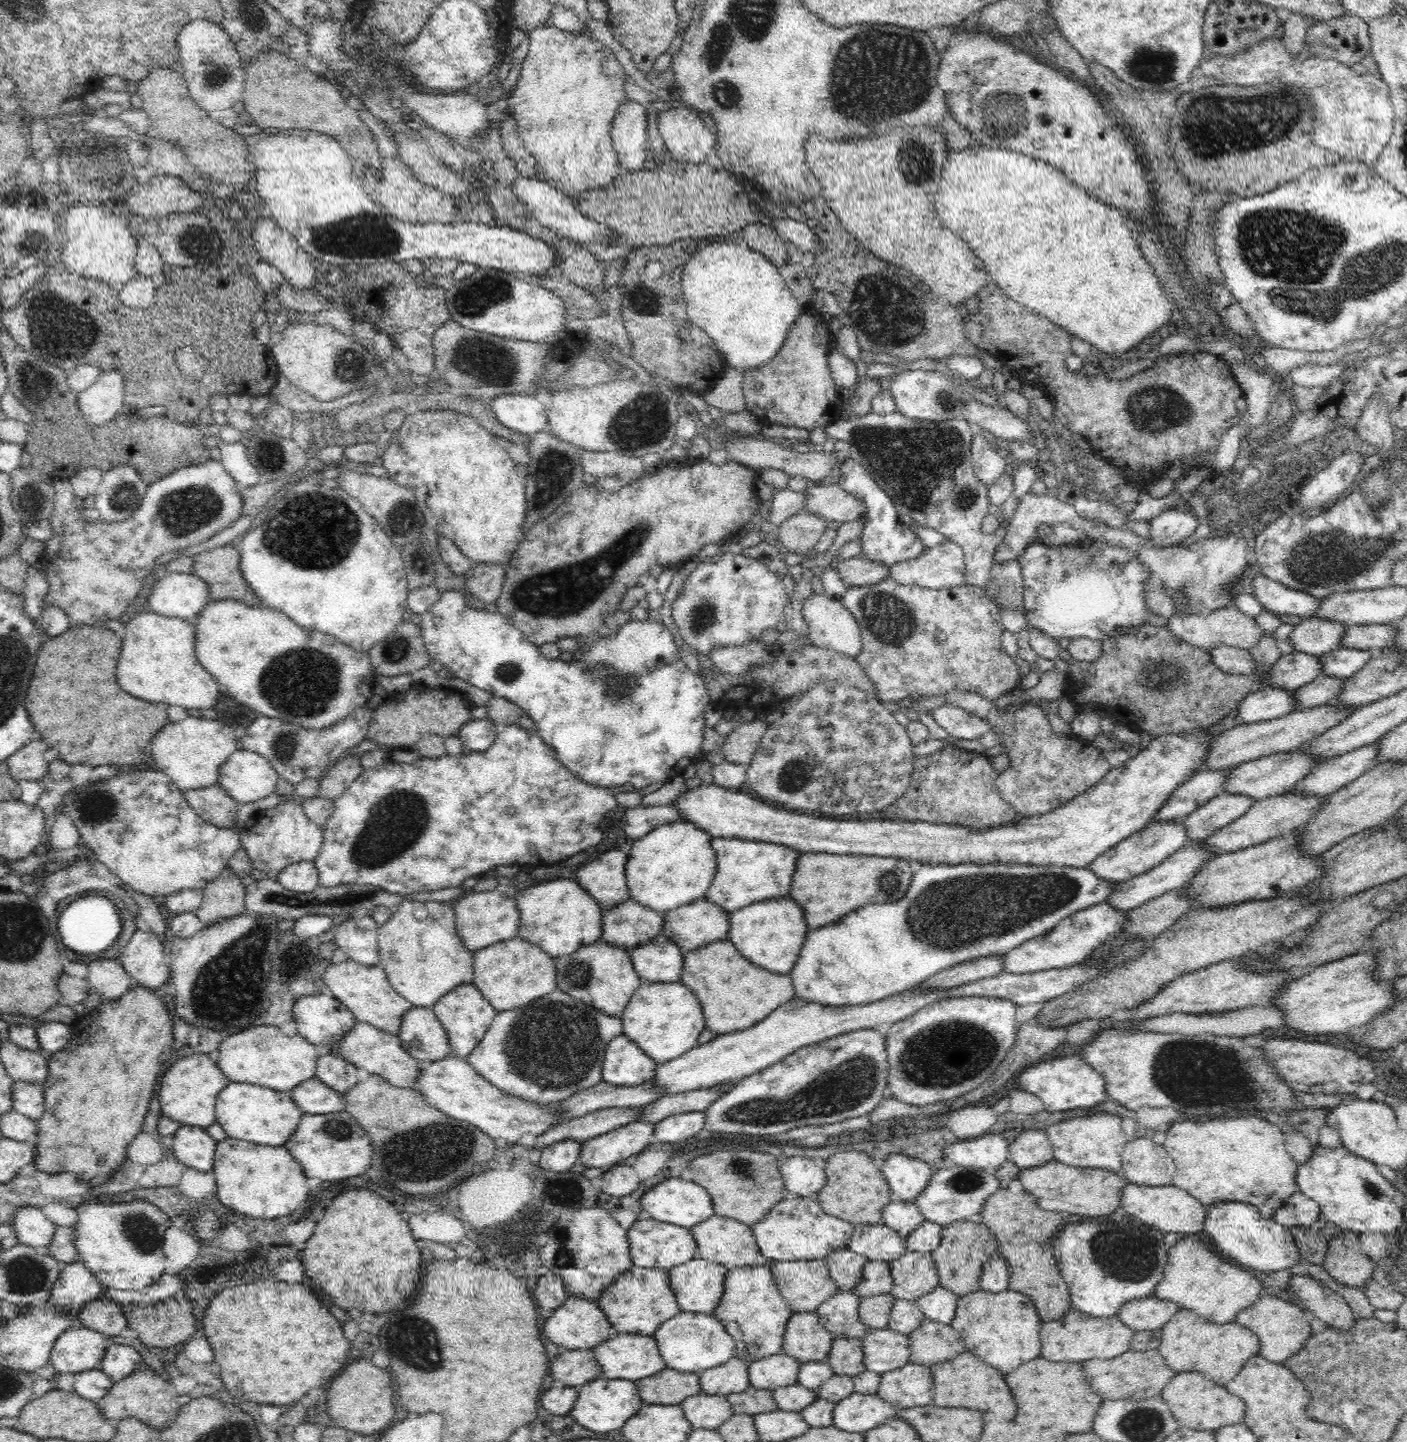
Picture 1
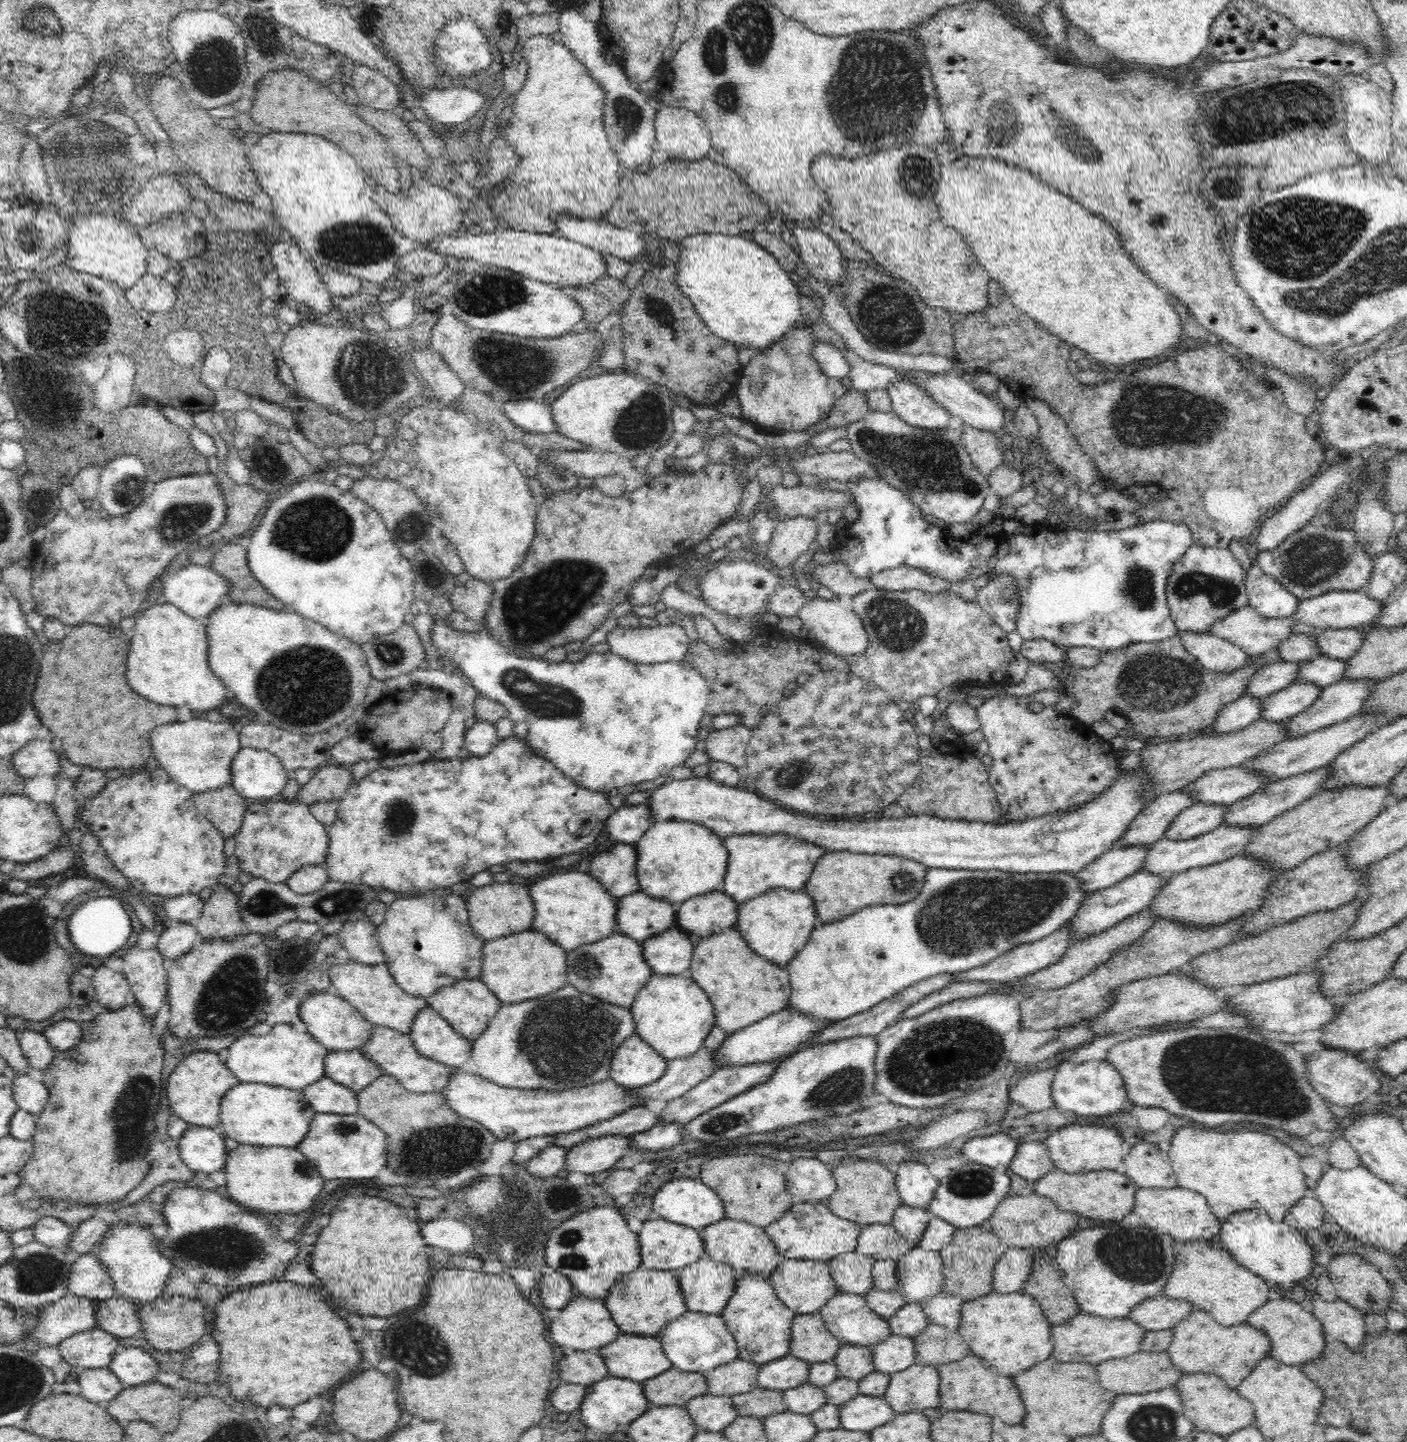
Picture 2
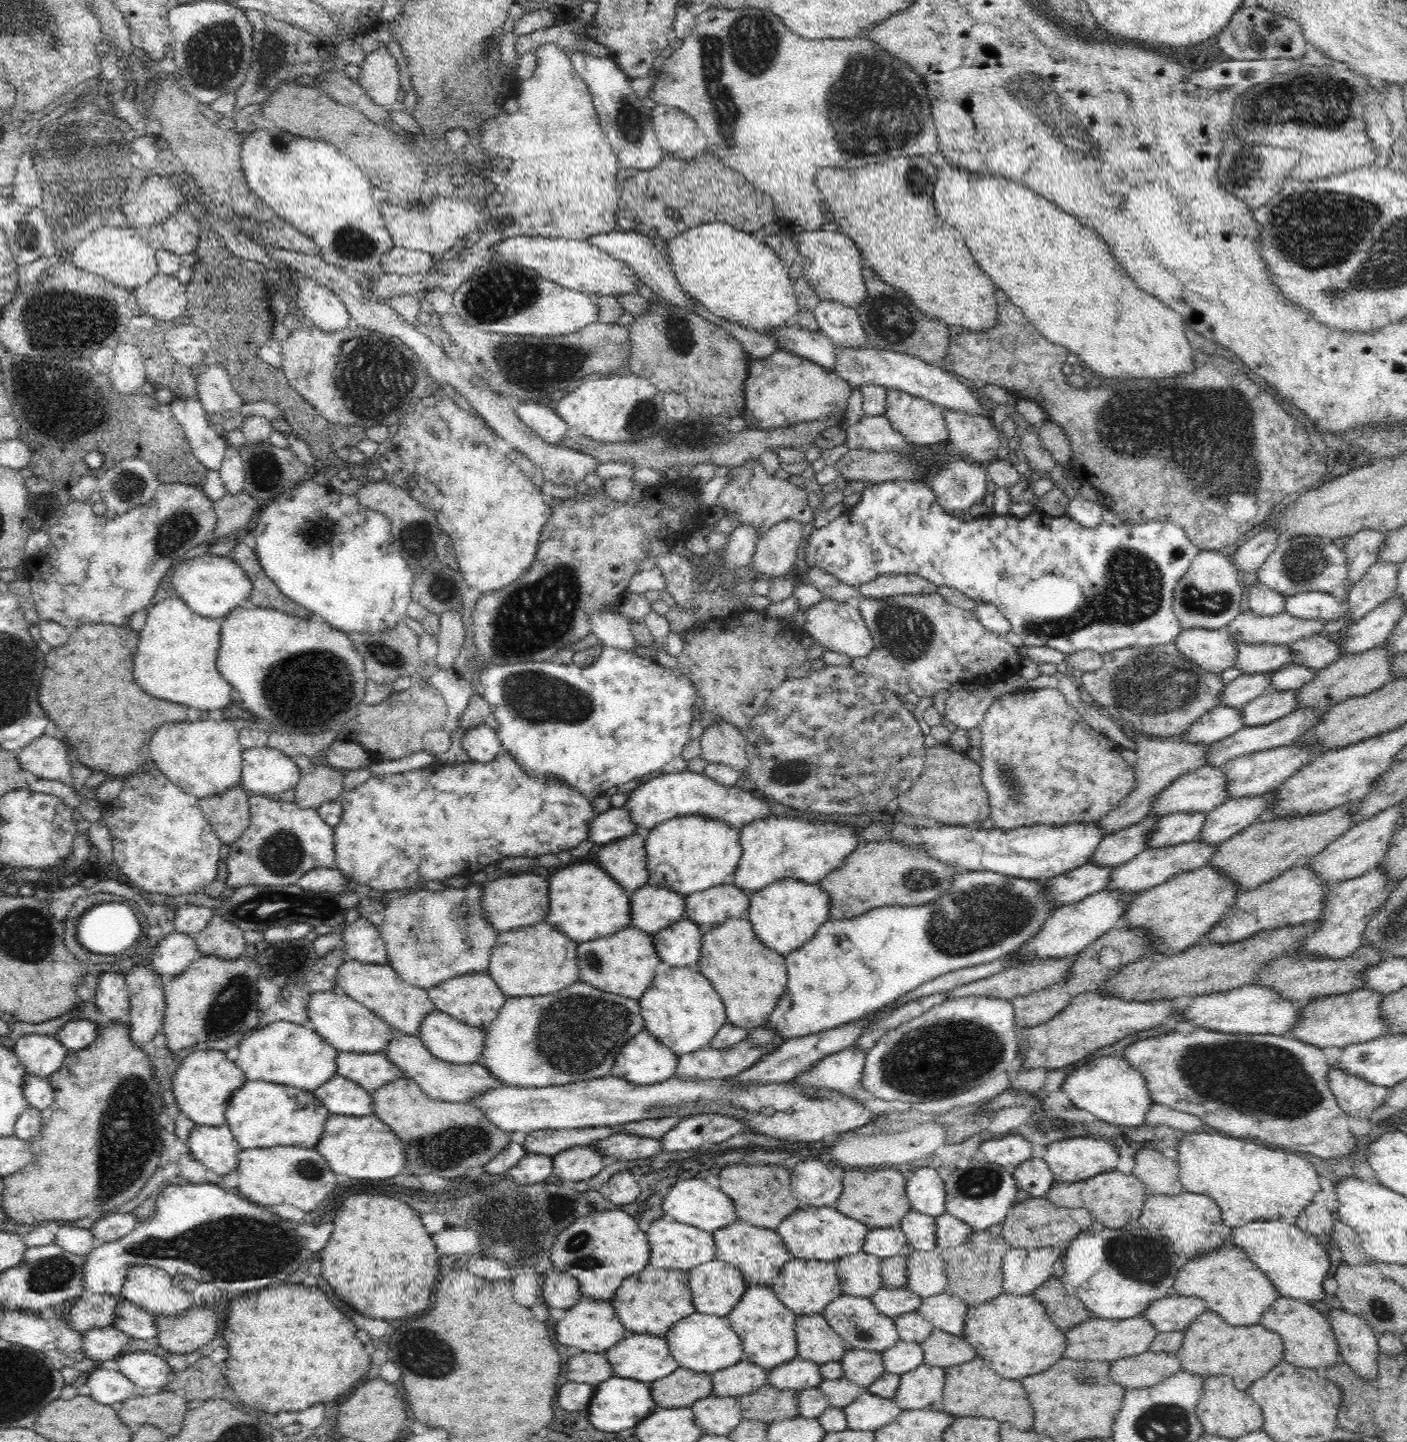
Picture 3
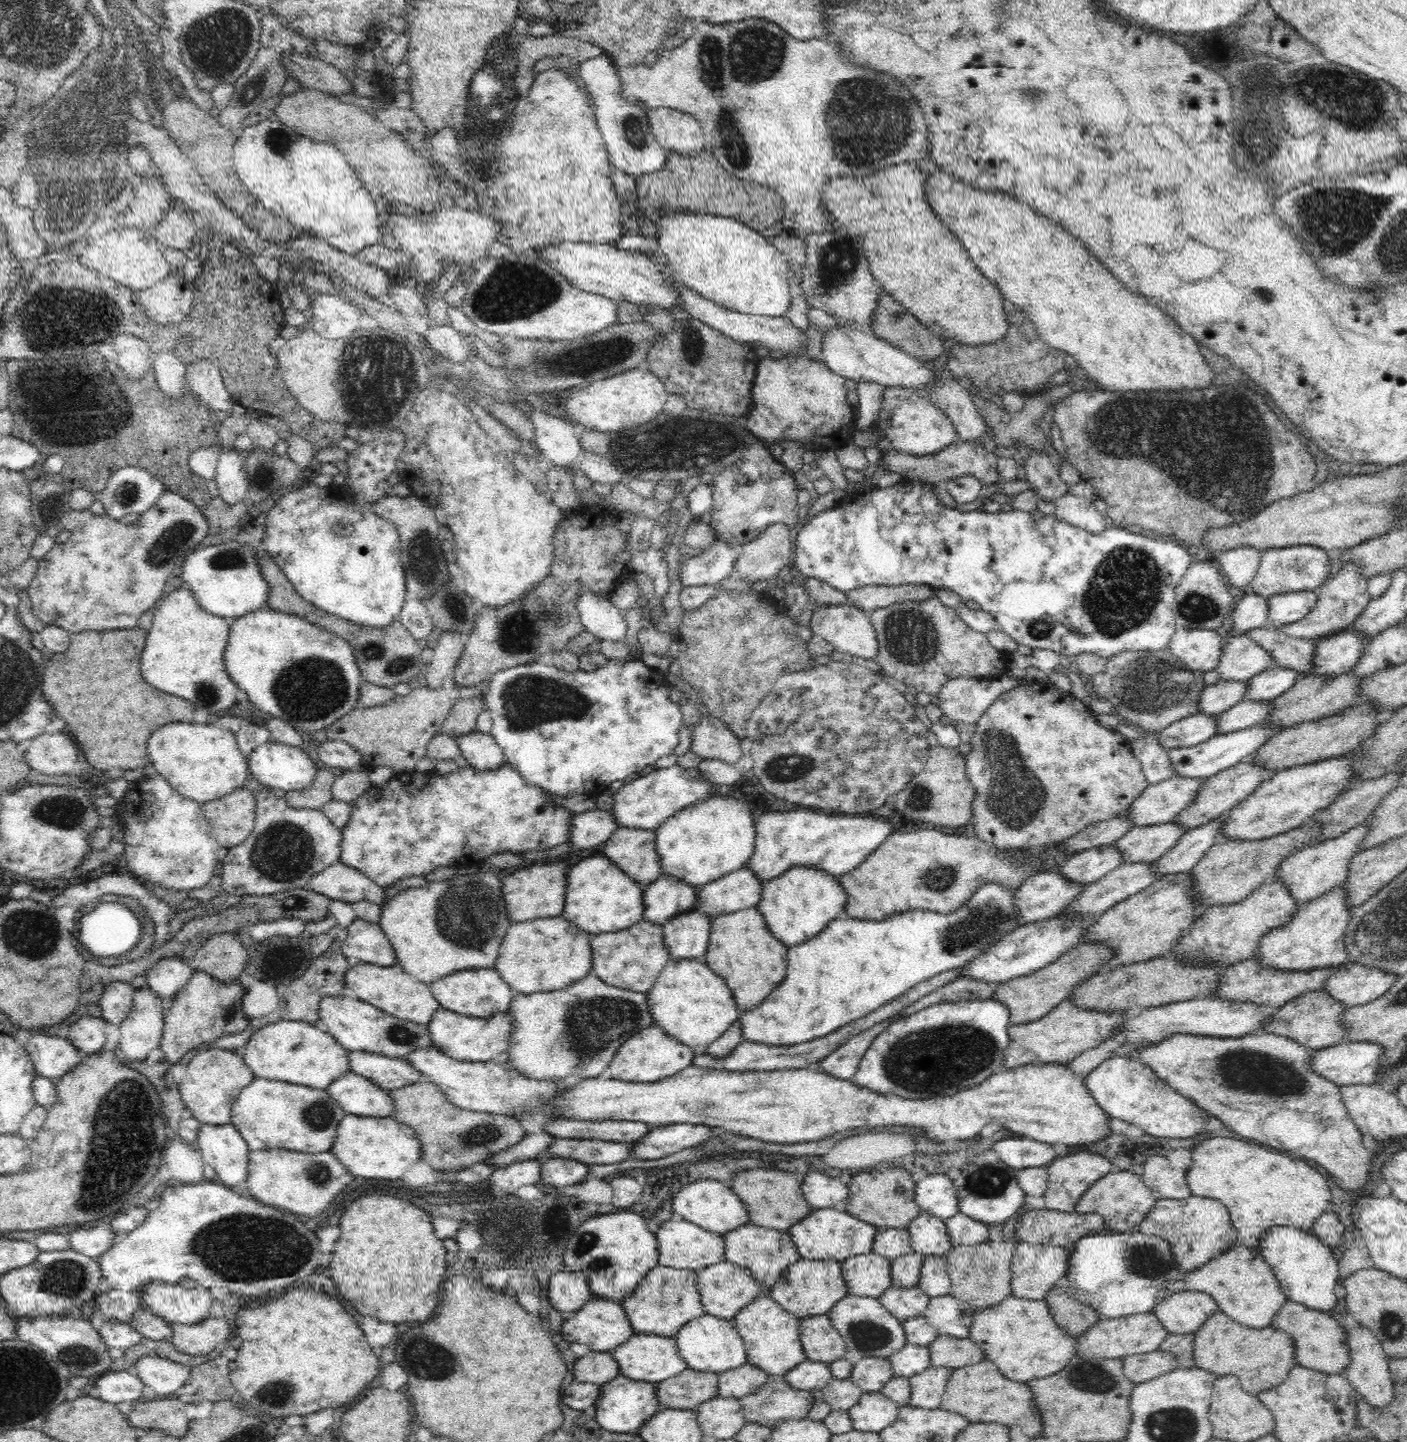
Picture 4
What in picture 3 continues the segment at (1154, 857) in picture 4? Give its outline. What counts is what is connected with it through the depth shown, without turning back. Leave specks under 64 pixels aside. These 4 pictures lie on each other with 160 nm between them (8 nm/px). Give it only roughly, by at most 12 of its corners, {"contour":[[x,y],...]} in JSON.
{"contour":[[1175,812],[1158,820],[1146,847],[1198,839],[1205,812]]}

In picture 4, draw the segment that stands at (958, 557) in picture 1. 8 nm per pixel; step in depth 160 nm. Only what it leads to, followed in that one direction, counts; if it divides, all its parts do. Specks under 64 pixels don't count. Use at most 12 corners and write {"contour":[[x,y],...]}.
{"contour":[[927,584],[870,585],[847,592],[869,612],[898,601],[936,597]]}

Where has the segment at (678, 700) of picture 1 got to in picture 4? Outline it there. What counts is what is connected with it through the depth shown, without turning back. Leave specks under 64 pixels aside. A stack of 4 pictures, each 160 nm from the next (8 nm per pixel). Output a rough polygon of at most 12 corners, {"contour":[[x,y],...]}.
{"contour":[[641,659],[484,685],[505,762],[560,797],[674,754],[681,706]]}

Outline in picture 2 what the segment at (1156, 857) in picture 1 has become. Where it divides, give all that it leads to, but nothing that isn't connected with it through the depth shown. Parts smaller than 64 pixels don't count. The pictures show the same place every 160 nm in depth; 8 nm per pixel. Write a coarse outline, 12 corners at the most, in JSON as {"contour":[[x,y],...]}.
{"contour":[[1148,845],[1114,846],[1076,874],[1088,894],[1142,871]]}

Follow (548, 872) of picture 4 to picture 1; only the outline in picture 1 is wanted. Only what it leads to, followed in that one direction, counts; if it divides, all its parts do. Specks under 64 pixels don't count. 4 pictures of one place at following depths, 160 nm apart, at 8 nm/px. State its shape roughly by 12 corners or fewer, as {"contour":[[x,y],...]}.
{"contour":[[504,888],[455,900],[461,943],[476,952],[517,936]]}

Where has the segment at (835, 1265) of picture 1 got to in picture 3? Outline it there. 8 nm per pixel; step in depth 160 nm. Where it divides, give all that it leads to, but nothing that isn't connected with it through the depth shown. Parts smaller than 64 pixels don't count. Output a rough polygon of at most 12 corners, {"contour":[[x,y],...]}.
{"contour":[[863,1251],[838,1260],[843,1292],[871,1297],[881,1258]]}

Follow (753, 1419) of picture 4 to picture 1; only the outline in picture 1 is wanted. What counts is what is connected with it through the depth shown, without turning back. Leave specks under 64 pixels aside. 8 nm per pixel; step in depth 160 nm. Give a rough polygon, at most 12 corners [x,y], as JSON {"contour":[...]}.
{"contour":[[754,1388],[727,1395],[736,1414],[777,1409],[772,1391]]}

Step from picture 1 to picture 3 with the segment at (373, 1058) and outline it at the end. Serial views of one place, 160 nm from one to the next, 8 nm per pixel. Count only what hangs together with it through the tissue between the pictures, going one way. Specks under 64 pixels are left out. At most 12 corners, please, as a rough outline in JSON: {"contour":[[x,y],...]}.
{"contour":[[398,1031],[382,1052],[434,1100],[469,1102],[501,1087],[479,1062],[436,1058]]}

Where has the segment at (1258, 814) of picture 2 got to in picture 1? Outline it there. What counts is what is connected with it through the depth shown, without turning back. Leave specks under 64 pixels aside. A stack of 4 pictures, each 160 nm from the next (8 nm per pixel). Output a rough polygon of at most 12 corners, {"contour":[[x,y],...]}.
{"contour":[[1376,742],[1327,759],[1291,790],[1328,797],[1375,766]]}

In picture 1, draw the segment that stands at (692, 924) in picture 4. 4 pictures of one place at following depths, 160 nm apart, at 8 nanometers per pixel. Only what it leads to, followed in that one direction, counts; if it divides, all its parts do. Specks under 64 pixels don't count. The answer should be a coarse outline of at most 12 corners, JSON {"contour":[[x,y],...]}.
{"contour":[[661,933],[631,951],[649,982],[679,982],[685,951]]}

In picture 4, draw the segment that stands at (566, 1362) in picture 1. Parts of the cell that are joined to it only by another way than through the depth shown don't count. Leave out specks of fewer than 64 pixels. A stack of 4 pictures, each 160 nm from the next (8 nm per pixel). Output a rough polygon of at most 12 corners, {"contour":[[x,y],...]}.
{"contour":[[590,1351],[574,1364],[578,1382],[602,1386],[618,1376],[608,1352]]}

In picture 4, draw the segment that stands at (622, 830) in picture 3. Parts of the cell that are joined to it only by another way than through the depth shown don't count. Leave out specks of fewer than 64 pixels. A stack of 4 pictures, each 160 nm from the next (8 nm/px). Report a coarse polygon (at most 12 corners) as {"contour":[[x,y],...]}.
{"contour":[[612,809],[572,818],[574,850],[594,848],[618,830]]}

